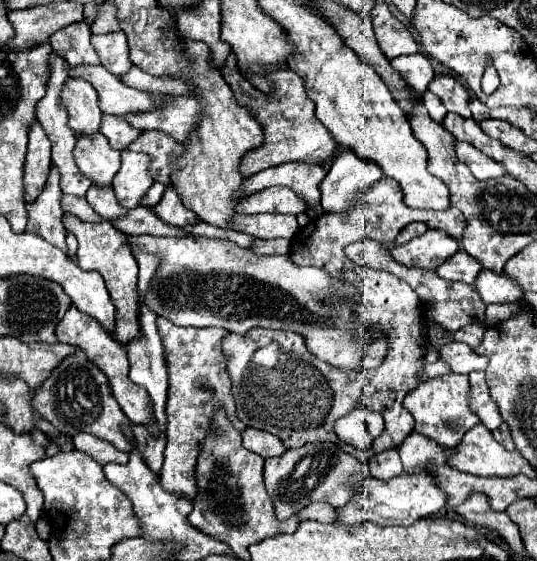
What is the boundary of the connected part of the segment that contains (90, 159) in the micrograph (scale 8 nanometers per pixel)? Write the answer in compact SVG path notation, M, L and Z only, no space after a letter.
M77 135L75 163L79 171L97 187L109 187L121 167L119 151L111 149L105 135Z

